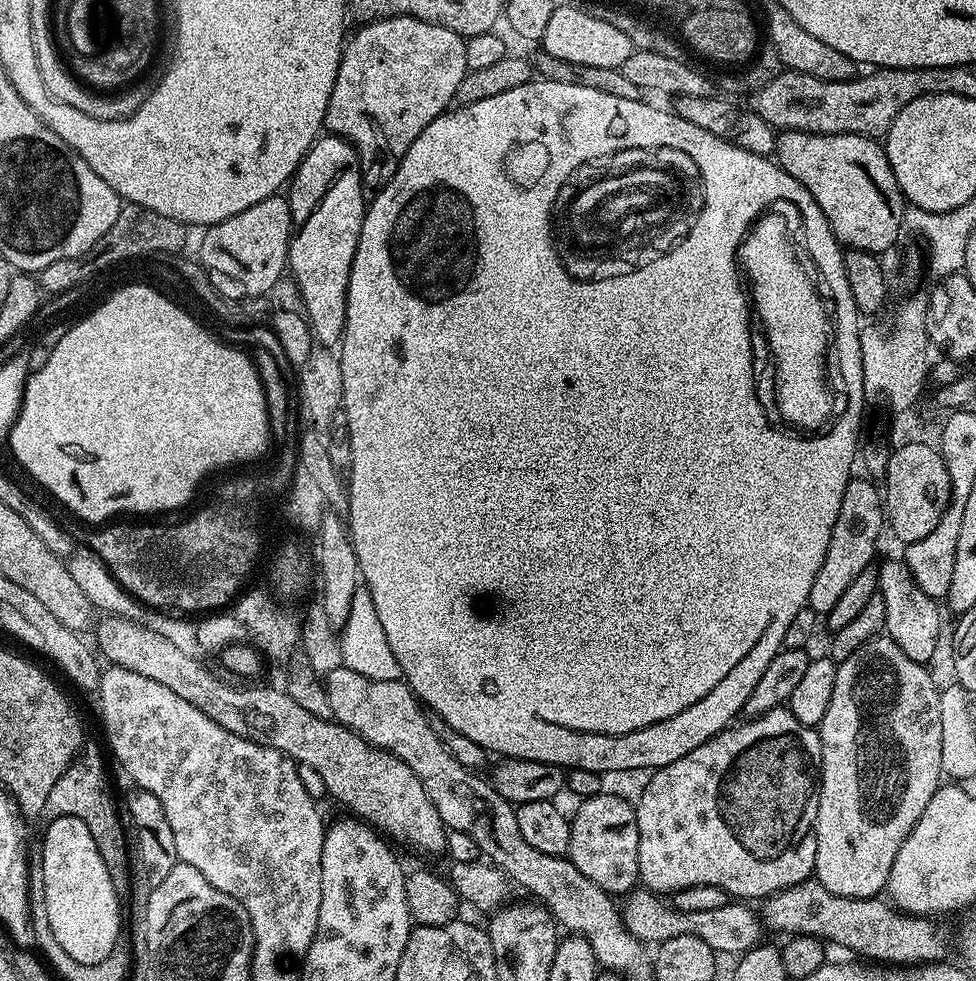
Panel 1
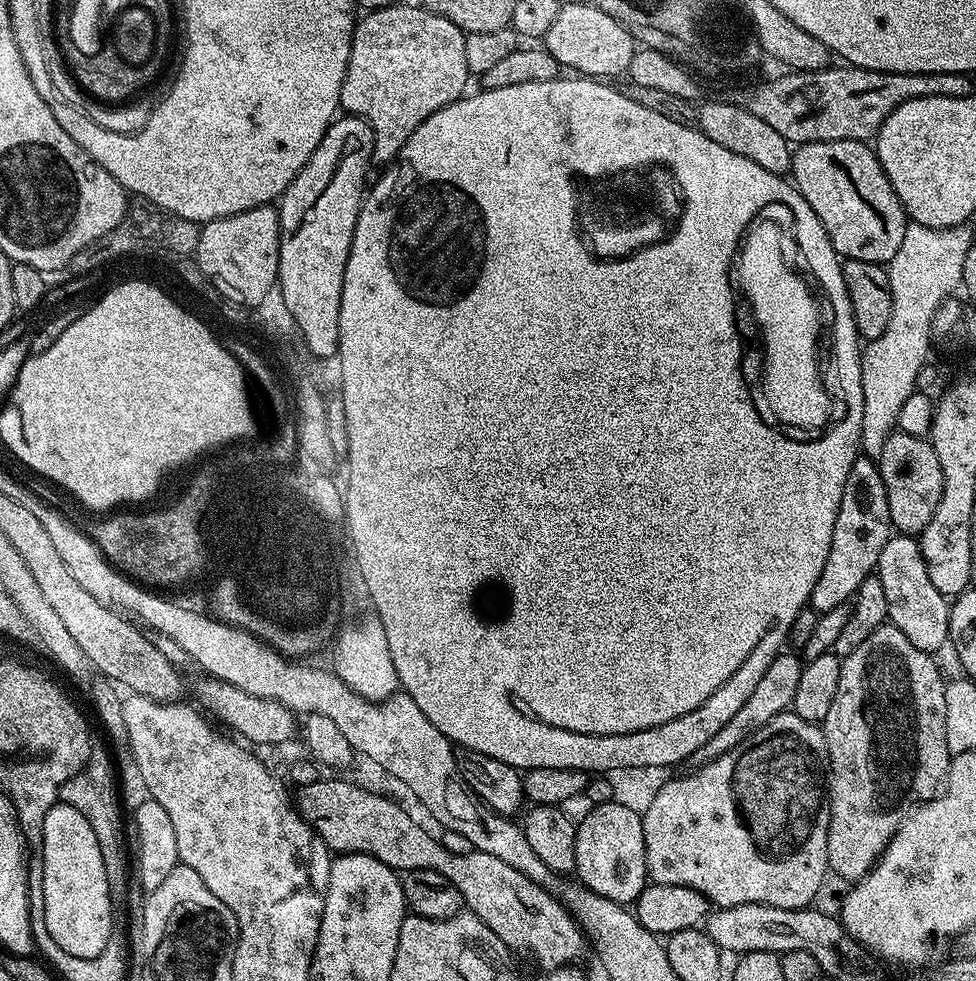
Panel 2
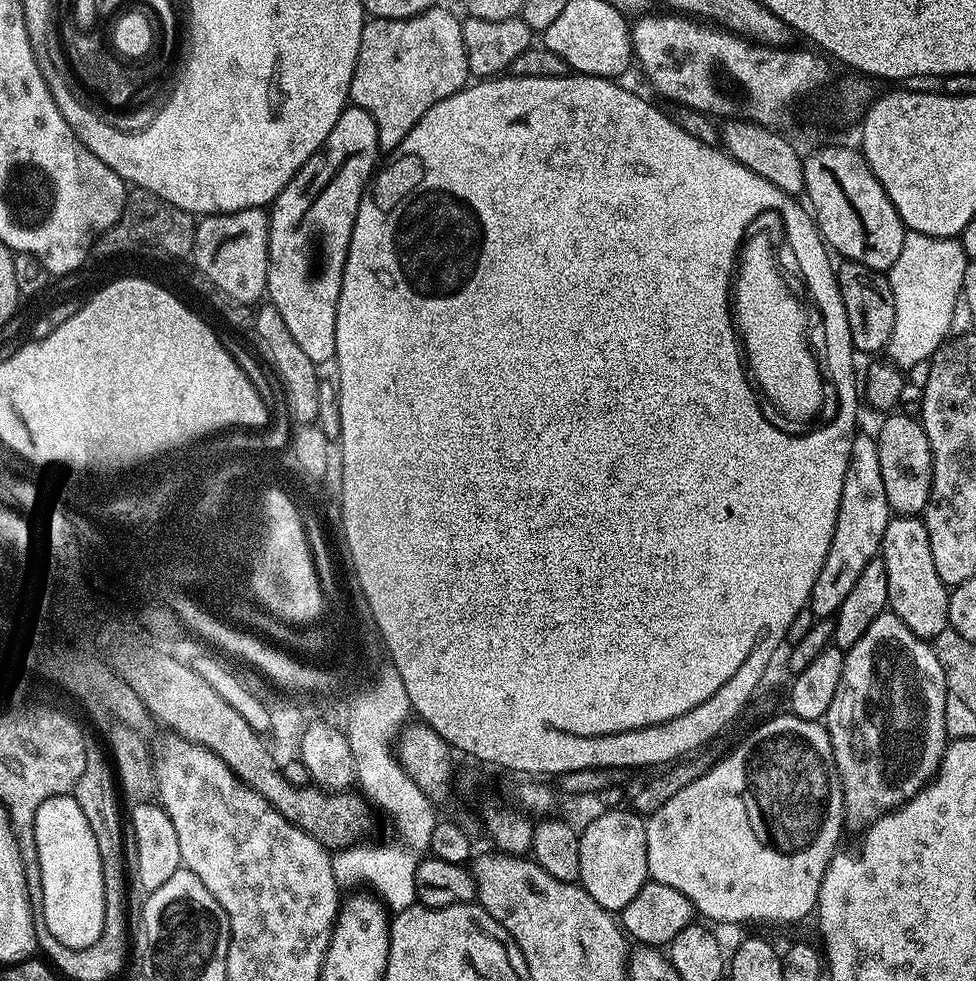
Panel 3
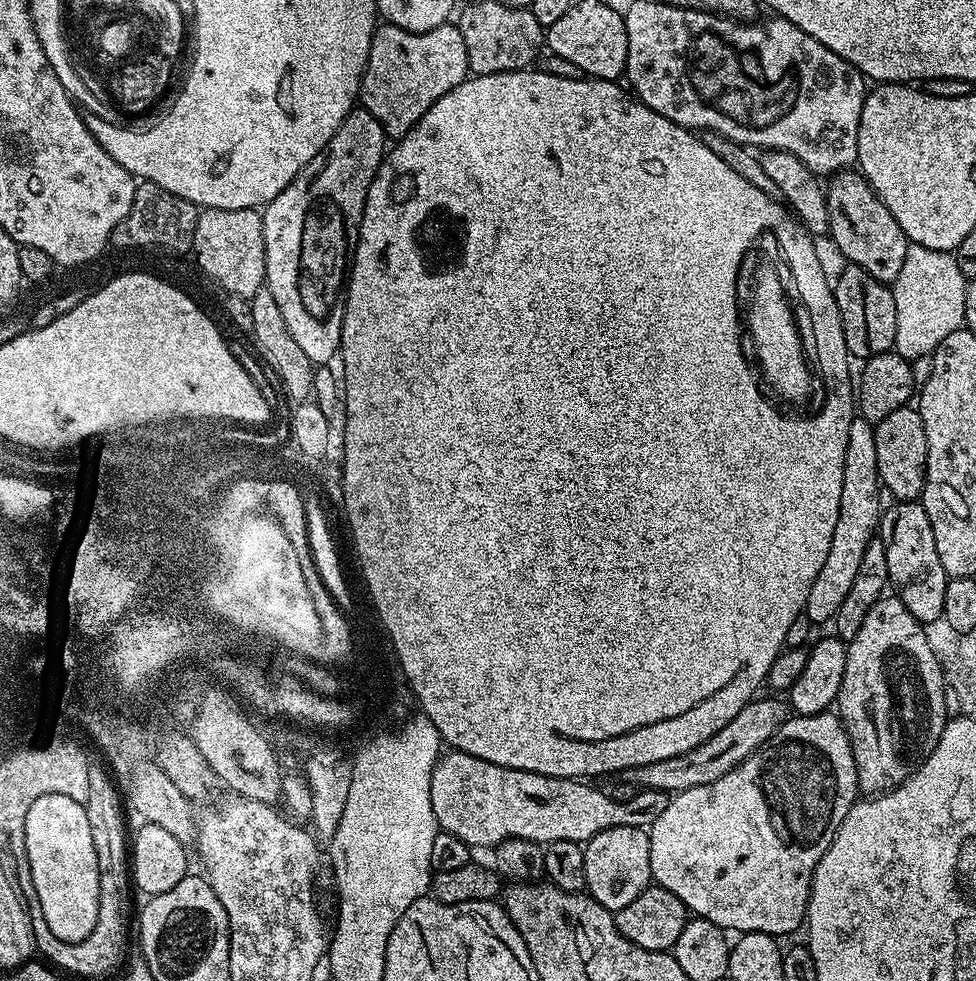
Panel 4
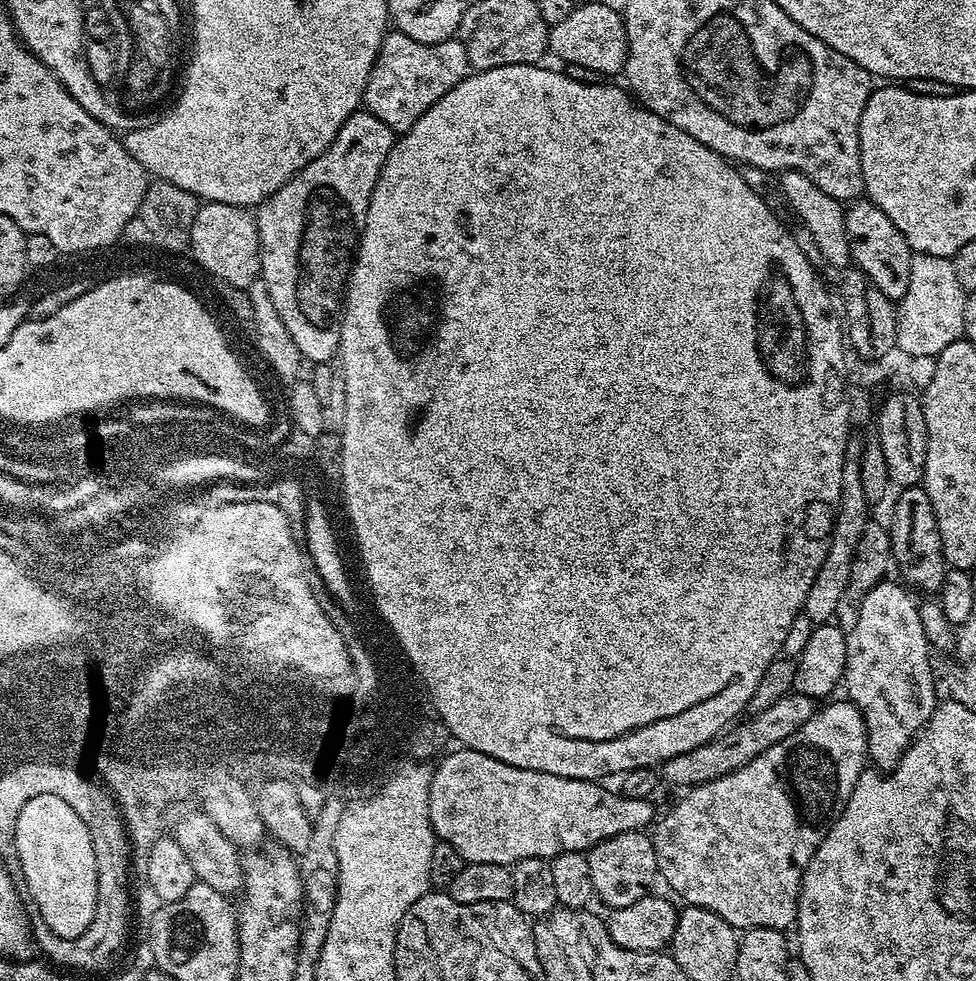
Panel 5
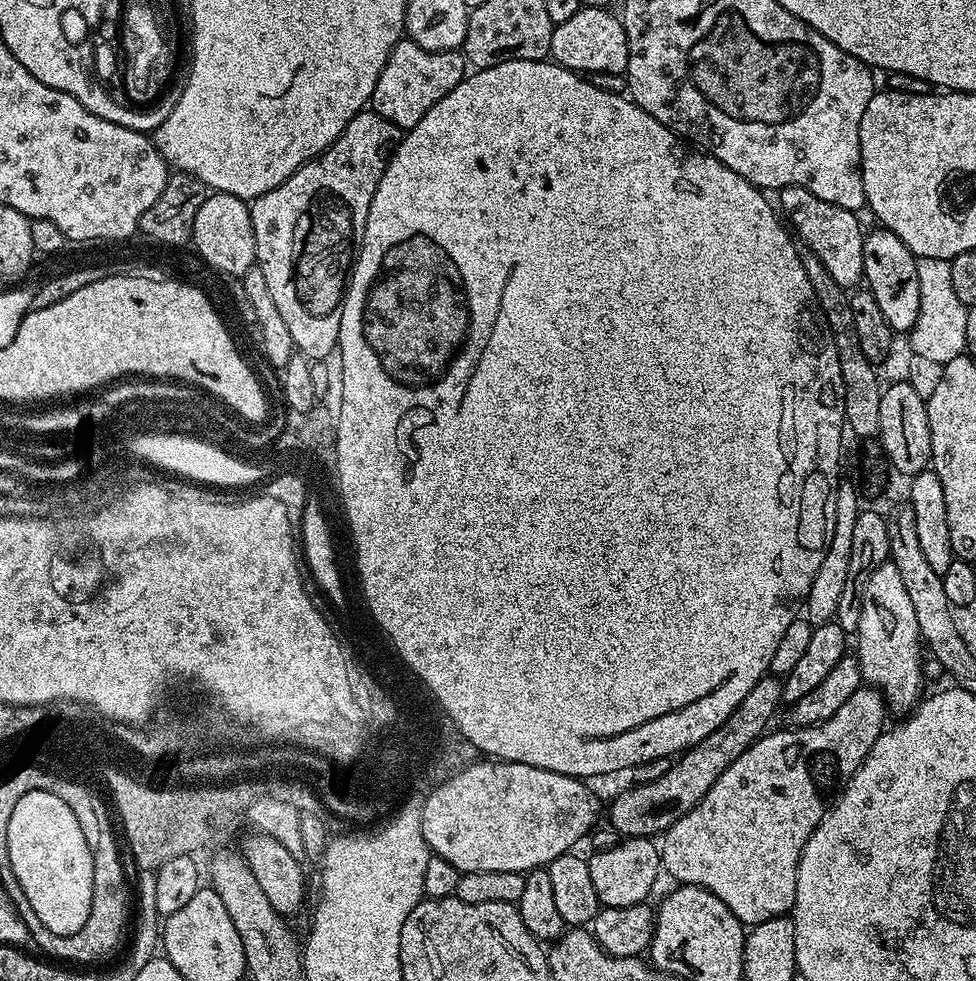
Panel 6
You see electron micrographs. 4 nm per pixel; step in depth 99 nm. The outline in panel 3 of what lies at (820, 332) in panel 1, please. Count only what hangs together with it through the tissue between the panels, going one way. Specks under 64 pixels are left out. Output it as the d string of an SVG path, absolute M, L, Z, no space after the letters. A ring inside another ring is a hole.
M751 236L743 241L734 272L734 324L742 341L742 352L755 387L762 396L764 391L763 399L768 399L778 411L804 420L814 415L824 400L821 365L818 360L816 365L808 349L808 340L804 337L804 308L780 273L771 238Z

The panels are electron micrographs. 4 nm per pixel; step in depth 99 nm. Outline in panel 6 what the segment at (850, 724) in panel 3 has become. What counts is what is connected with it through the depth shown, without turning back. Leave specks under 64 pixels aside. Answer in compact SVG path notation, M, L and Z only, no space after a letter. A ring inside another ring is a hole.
M891 562L878 566L878 570L874 570L870 583L866 586L866 598L862 598L862 622L858 622L854 640L856 640L854 655L860 663L864 684L875 688L884 697L884 703L891 711L893 708L894 711L900 712L899 714L911 712L922 699L922 691L920 692L920 687L924 684L924 668L920 665L922 641L913 603L906 594L896 565Z

